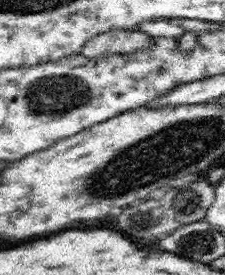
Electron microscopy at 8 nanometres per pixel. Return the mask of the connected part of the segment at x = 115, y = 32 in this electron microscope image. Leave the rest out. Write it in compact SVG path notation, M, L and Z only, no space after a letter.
M107 29L96 33L94 37L85 41L82 53L87 57L99 57L109 53L133 51L148 45L148 36L139 29Z

